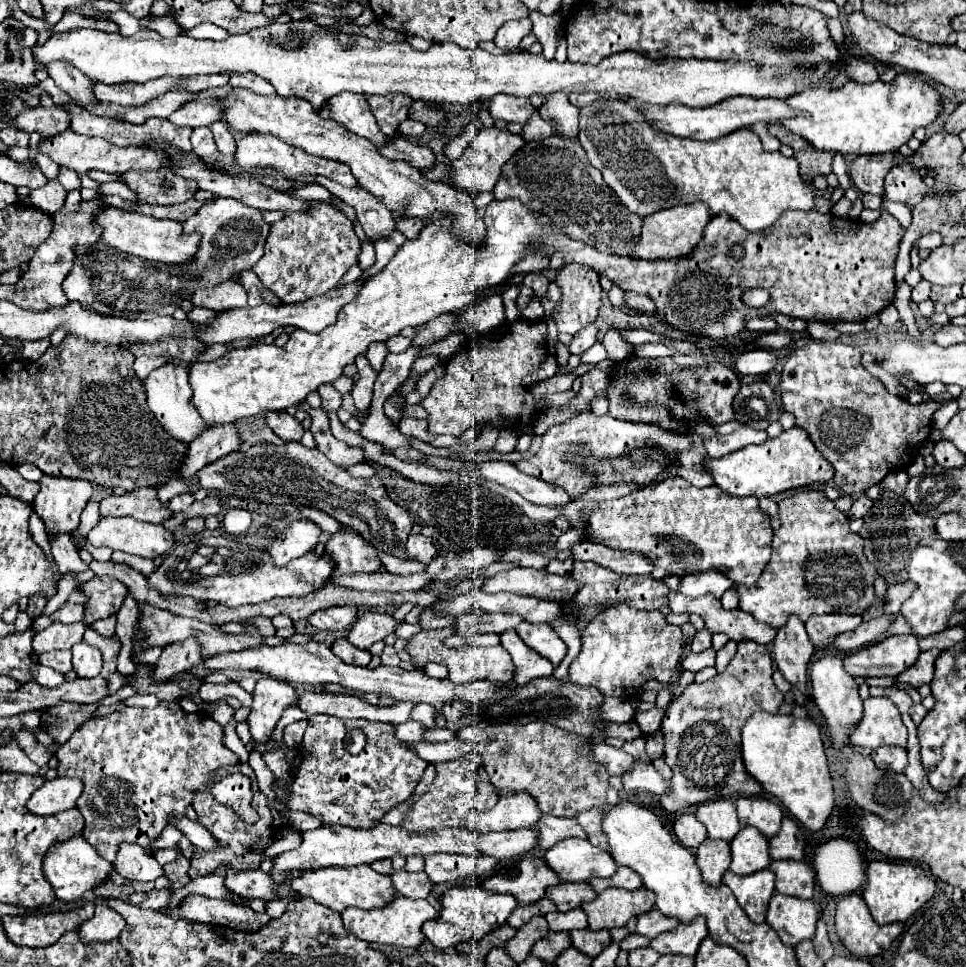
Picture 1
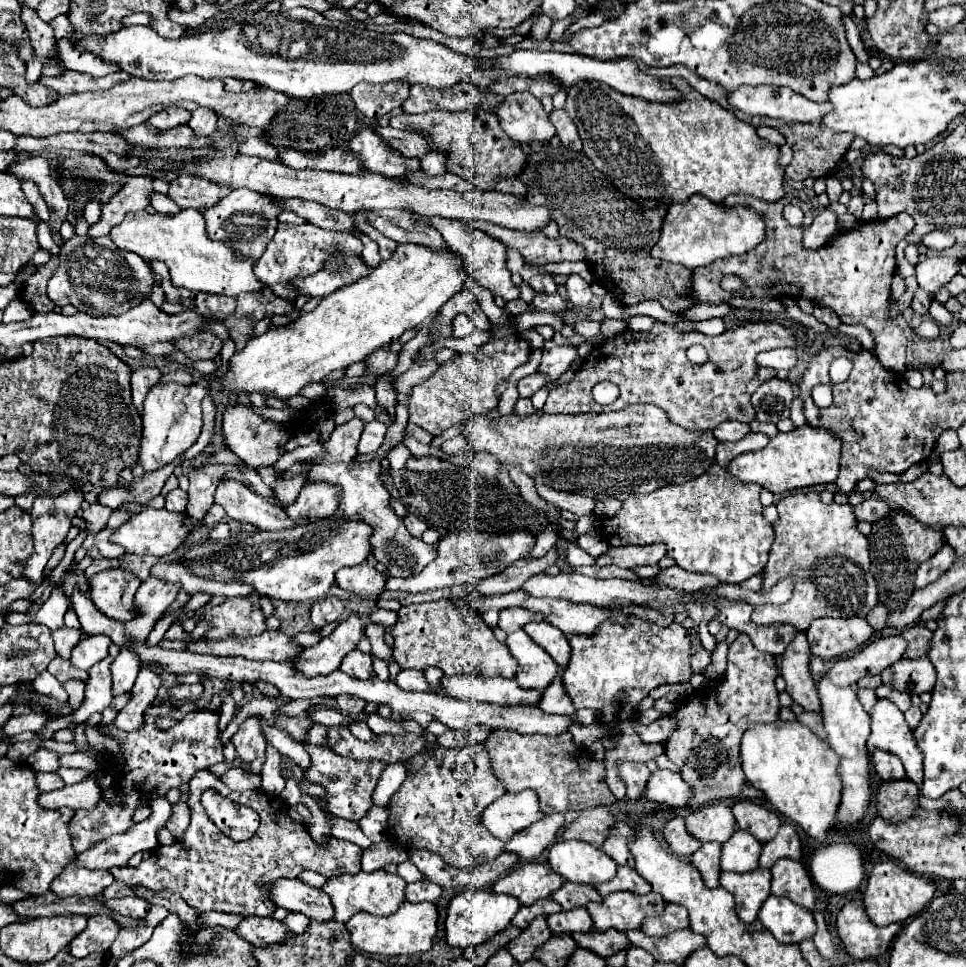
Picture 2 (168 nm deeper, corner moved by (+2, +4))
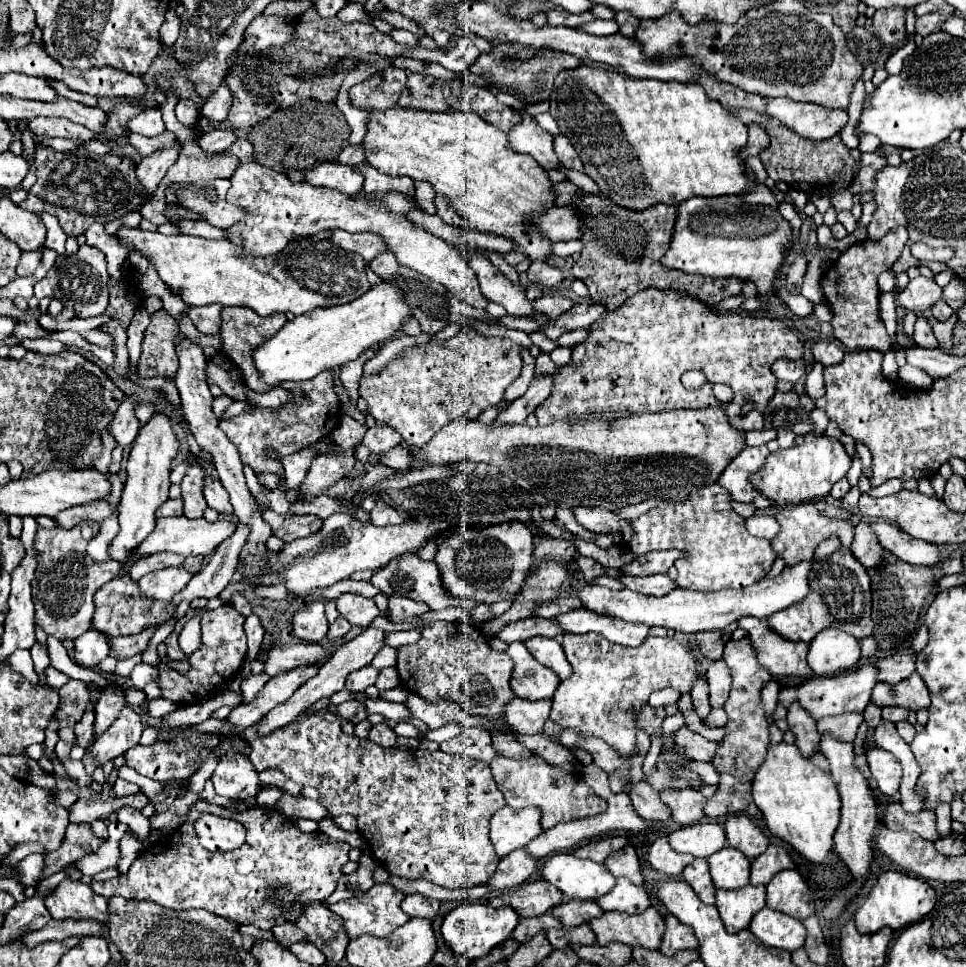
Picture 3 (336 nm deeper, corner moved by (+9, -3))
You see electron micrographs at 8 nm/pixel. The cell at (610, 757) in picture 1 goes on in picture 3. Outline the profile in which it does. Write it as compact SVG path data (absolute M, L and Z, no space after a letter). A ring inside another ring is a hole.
M633 781L629 785L629 797L633 803L633 809L647 821L669 821L671 813L669 809L659 801L659 793L645 781Z

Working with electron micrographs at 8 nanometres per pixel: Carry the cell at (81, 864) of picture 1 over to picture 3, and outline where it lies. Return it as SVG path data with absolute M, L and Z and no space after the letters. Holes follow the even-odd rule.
M65 879L47 895L47 911L57 921L67 917L107 921L107 899L99 897L87 883Z

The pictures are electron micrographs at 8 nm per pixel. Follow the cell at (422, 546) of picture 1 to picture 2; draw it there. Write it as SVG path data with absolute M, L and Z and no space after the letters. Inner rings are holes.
M410 512L402 518L402 522L404 522L404 526L408 528L408 532L410 532L412 536L418 536L418 538L420 538L420 536L422 536L422 532L428 528L428 526L426 526L426 522L424 522L422 518L418 518L418 516L410 514Z

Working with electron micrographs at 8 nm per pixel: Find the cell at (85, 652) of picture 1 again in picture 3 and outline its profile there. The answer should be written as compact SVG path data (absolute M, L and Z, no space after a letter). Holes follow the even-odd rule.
M89 629L83 637L75 639L73 661L81 667L97 667L109 655L109 639L97 629Z

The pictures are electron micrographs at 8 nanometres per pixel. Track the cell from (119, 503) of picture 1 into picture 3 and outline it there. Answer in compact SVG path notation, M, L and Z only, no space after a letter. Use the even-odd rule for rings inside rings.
M85 521L83 525L75 525L71 529L39 529L35 537L35 549L41 553L39 557L39 567L35 571L35 581L33 581L33 601L35 601L35 621L45 629L47 635L55 635L59 641L67 637L79 637L87 629L91 629L91 619L95 613L95 603L93 595L97 593L99 587L109 583L111 579L119 577L123 573L121 567L105 567L97 561L93 561L87 553L85 547L87 543L99 533L99 523L97 521Z

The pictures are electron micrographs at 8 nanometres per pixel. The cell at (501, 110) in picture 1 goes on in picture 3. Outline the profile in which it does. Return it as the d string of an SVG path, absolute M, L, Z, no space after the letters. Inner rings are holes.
M519 111L521 121L515 123L509 129L509 145L513 151L531 155L543 169L555 169L559 165L559 159L553 151L553 137L543 131L535 117L531 117L527 111Z

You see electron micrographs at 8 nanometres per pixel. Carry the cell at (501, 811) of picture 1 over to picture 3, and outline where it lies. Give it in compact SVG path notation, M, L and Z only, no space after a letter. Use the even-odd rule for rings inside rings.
M503 807L491 817L489 837L499 857L509 855L515 849L527 845L533 837L537 837L543 829L539 825L539 809L525 807L525 809L511 809Z

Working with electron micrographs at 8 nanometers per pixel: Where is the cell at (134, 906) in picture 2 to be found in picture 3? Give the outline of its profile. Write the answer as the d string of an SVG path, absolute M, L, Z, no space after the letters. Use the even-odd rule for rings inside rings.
M51 919L43 929L37 929L29 935L25 935L21 941L27 947L45 943L45 941L59 941L65 937L81 937L81 935L103 935L107 923L101 921L55 921Z

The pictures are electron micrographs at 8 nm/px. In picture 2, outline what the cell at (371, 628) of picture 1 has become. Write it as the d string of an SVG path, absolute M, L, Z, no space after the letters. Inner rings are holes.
M352 614L348 616L348 620L338 624L338 628L330 636L322 638L316 646L304 648L304 652L292 662L292 666L306 678L314 678L318 674L330 674L340 668L342 658L350 650L354 650L362 634L364 634L362 622L358 616Z

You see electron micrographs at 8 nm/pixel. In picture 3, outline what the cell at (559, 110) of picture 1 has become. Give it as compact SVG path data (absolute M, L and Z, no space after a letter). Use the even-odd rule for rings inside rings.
M557 135L557 137L555 137L555 153L557 153L557 159L559 159L565 167L583 171L581 159L579 159L579 155L575 153L573 145L567 141L567 137L563 137L563 135Z

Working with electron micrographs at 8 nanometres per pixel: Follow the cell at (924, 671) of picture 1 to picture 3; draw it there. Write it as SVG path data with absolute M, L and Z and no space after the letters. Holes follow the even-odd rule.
M913 673L911 677L899 681L897 685L887 685L885 681L879 681L873 689L871 701L879 707L895 705L895 707L907 707L907 709L927 709L929 707L929 689L925 687L923 679Z

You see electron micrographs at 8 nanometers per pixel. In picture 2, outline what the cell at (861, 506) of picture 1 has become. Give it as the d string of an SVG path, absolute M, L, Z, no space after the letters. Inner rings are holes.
M882 498L866 499L860 506L856 506L856 516L858 520L874 524L876 520L889 516L890 510L890 506L887 503L884 504Z

